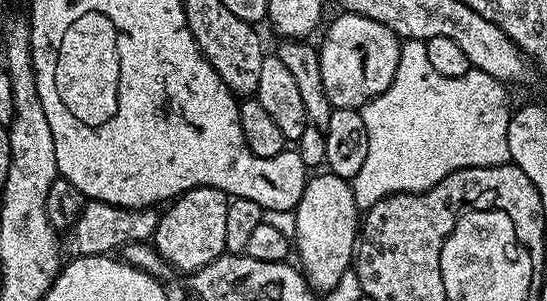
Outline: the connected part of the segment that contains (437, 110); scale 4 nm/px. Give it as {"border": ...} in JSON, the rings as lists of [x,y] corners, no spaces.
{"border":[[[403,40],[399,49],[397,74],[389,90],[377,94],[361,111],[365,118],[365,130],[369,134],[369,154],[365,166],[350,181],[355,201],[360,210],[372,208],[386,196],[398,192],[427,192],[437,182],[462,168],[497,166],[511,160],[509,154],[509,122],[512,109],[507,108],[507,92],[503,81],[484,72],[466,72],[461,78],[445,78],[433,70],[425,55],[425,43],[421,40]]]}

